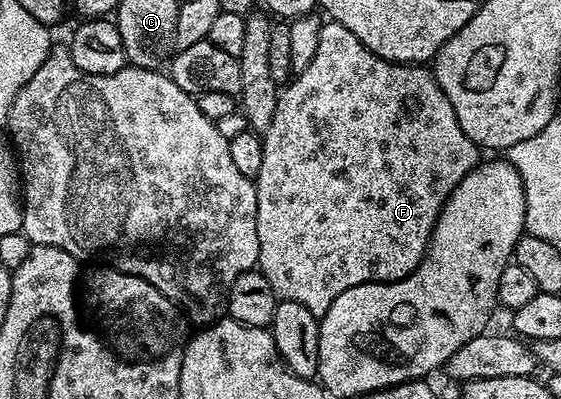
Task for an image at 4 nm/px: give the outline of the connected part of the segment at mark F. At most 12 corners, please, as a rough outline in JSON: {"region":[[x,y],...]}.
{"region":[[325,22],[277,94],[258,270],[405,279],[482,159],[427,66]]}

